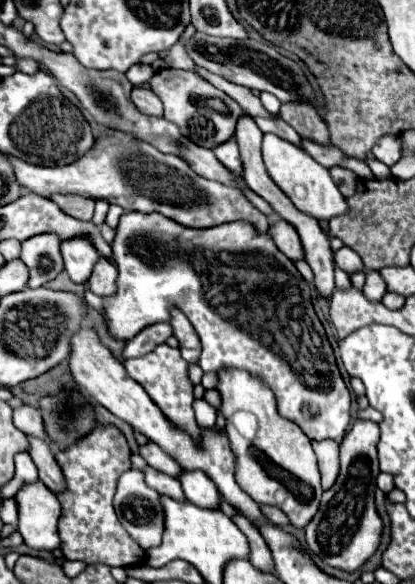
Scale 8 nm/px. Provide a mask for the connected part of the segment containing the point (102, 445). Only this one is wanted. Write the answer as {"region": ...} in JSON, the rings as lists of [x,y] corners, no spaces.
{"region":[[[95,424],[95,428],[79,438],[67,450],[55,454],[63,474],[67,478],[67,490],[59,494],[63,508],[59,520],[61,550],[67,560],[83,560],[87,564],[107,564],[107,566],[135,566],[145,562],[145,552],[139,544],[123,530],[113,508],[113,496],[117,480],[123,472],[131,470],[131,448],[115,426]]]}

